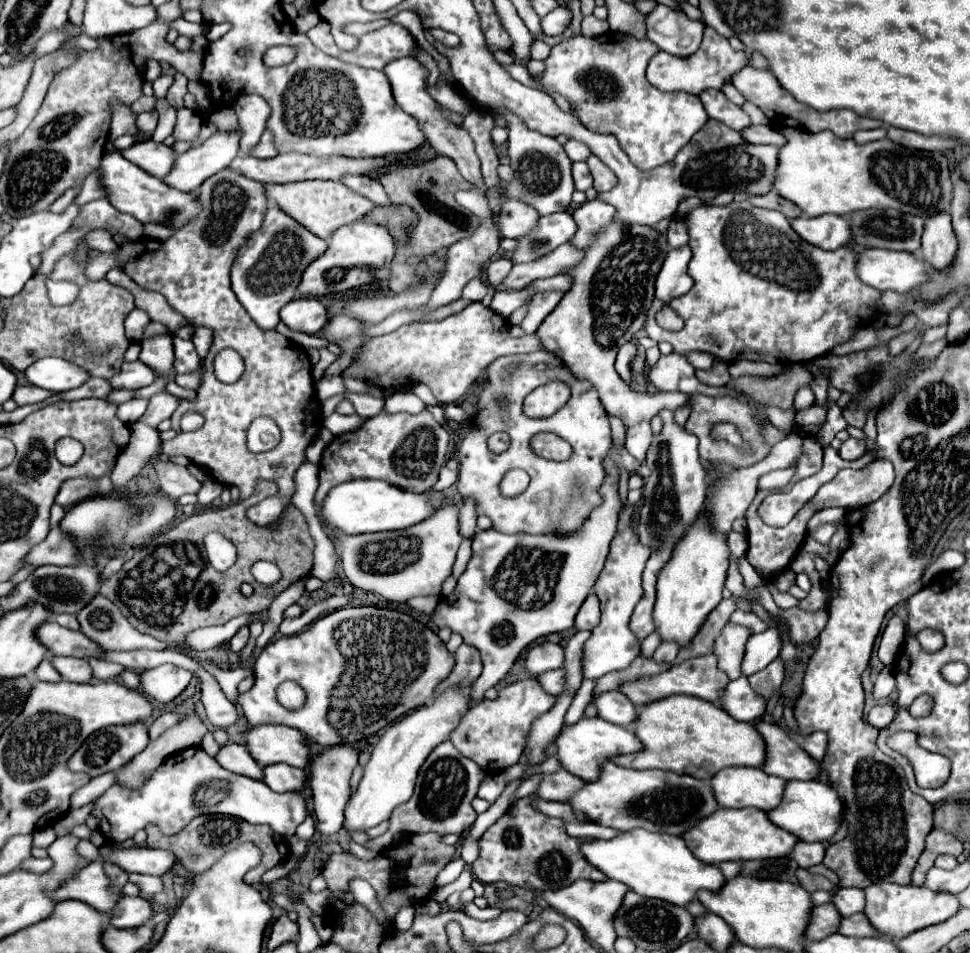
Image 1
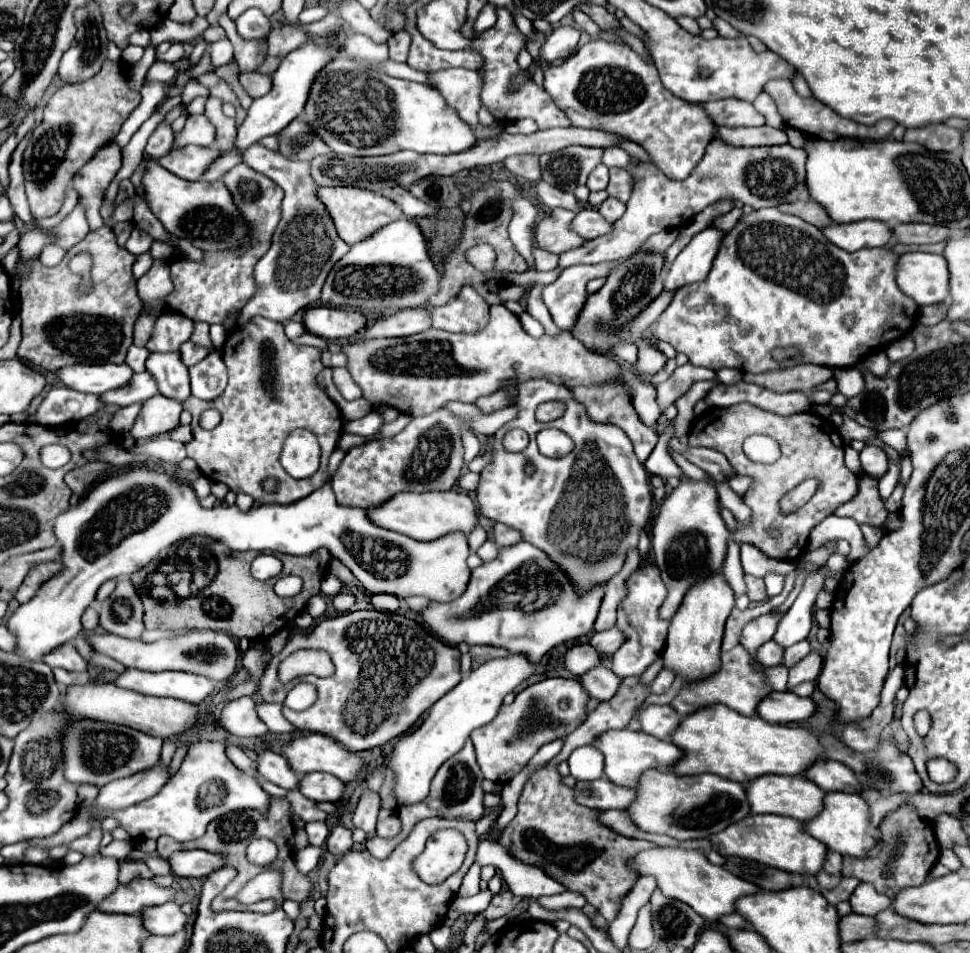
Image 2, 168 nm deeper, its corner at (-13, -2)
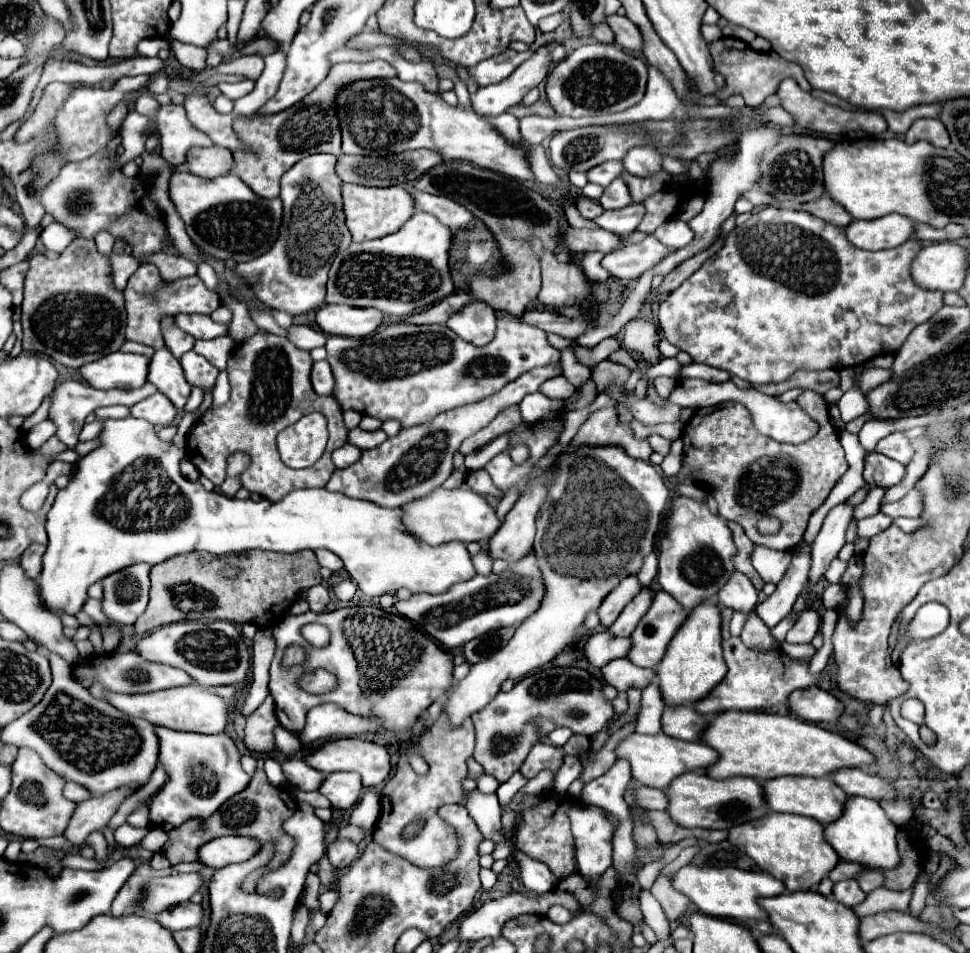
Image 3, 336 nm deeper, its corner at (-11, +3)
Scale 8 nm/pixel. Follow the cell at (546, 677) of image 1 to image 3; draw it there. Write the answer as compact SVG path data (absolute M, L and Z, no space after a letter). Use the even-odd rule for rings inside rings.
M626 657L610 661L606 667L602 667L602 673L604 673L604 681L608 685L614 685L618 691L628 691L632 687L644 689L656 675L654 669L638 667Z

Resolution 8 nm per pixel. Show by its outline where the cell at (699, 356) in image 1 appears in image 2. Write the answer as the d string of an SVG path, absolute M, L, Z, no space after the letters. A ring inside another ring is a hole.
M722 368L716 372L716 378L722 382L722 384L736 384L742 380L742 372L740 370L734 370L734 368Z

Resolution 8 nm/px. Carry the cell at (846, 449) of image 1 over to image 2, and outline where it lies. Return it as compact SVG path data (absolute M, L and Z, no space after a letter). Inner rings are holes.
M864 446L864 450L860 452L860 462L862 462L864 472L874 478L884 476L888 470L888 458L884 450L878 446Z

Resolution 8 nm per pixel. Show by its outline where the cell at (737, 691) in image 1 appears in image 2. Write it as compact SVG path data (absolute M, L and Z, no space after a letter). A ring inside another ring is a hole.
M770 692L758 704L758 716L770 724L790 724L810 718L816 710L812 698L800 698L794 692Z

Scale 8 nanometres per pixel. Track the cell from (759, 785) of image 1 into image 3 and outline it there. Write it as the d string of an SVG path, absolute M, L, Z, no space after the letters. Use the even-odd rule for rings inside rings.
M778 777L762 785L764 785L764 795L768 797L770 811L812 817L824 825L836 821L842 815L844 803L848 799L848 795L830 777Z

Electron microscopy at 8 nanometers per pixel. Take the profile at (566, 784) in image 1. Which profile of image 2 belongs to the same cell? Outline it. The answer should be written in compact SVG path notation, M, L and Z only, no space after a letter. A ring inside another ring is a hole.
M604 778L592 782L576 782L572 790L574 790L574 800L578 804L596 810L608 810L608 808L626 810L626 806L634 800L632 788L622 788Z

